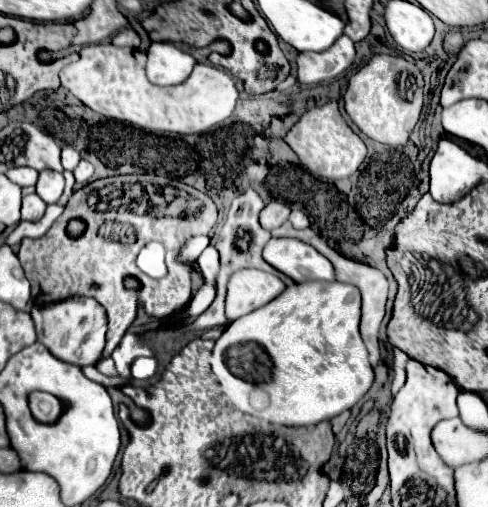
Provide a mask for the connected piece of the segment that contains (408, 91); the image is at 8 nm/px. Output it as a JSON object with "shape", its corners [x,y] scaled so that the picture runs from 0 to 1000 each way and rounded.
{"shape":[[[766,108],[730,148],[717,152],[705,183],[705,215],[725,247],[758,274],[816,290],[832,286],[865,219],[865,144],[828,112]]]}

